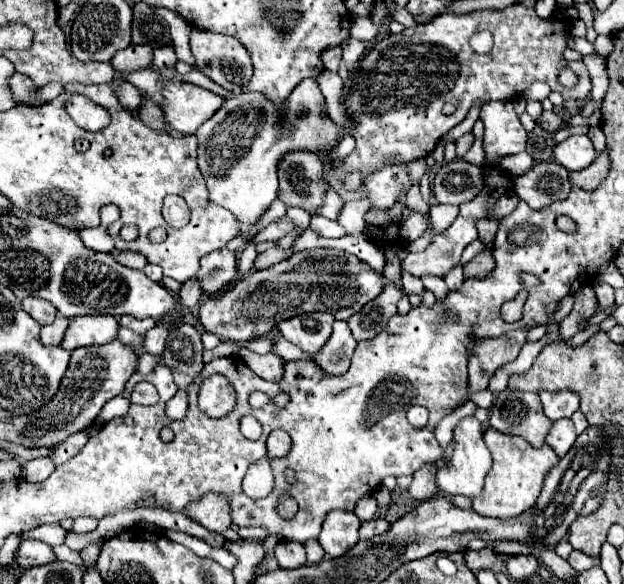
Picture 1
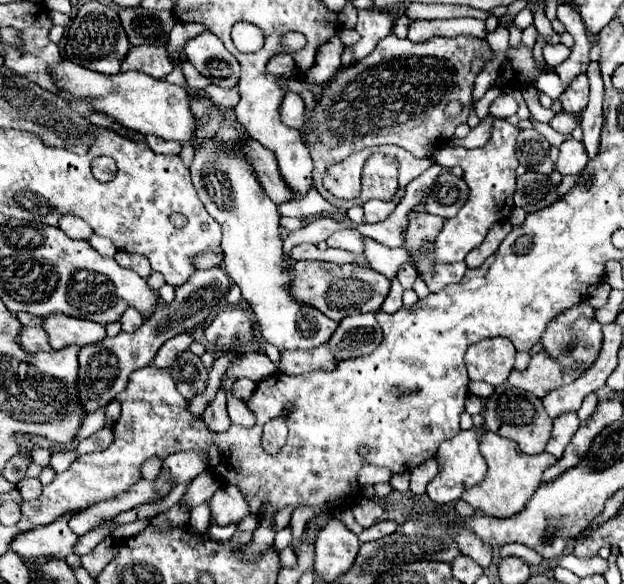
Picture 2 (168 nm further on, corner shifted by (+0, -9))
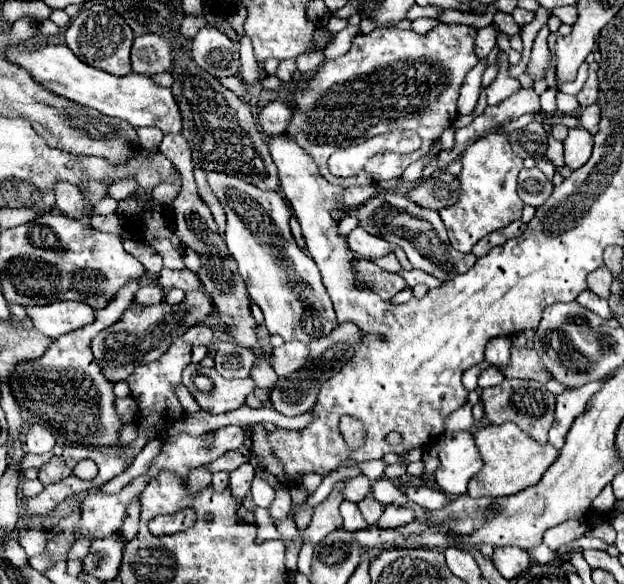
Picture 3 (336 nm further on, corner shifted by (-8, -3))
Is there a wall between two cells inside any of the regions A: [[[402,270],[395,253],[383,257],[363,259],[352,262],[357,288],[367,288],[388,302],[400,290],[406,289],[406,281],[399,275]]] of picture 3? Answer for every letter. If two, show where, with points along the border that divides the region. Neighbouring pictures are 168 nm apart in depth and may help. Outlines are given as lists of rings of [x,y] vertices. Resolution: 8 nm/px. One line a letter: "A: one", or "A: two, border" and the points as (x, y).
A: two, border (371, 261), (390, 272), (398, 273)

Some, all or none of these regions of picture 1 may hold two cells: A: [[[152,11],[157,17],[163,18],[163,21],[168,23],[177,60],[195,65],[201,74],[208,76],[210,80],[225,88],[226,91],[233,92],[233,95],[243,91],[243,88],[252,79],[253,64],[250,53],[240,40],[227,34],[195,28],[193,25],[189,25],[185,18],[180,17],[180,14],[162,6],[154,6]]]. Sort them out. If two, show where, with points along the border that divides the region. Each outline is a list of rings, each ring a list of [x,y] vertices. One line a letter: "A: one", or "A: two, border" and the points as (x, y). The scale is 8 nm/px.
A: two, border (193, 27), (190, 30), (188, 42), (195, 64)

